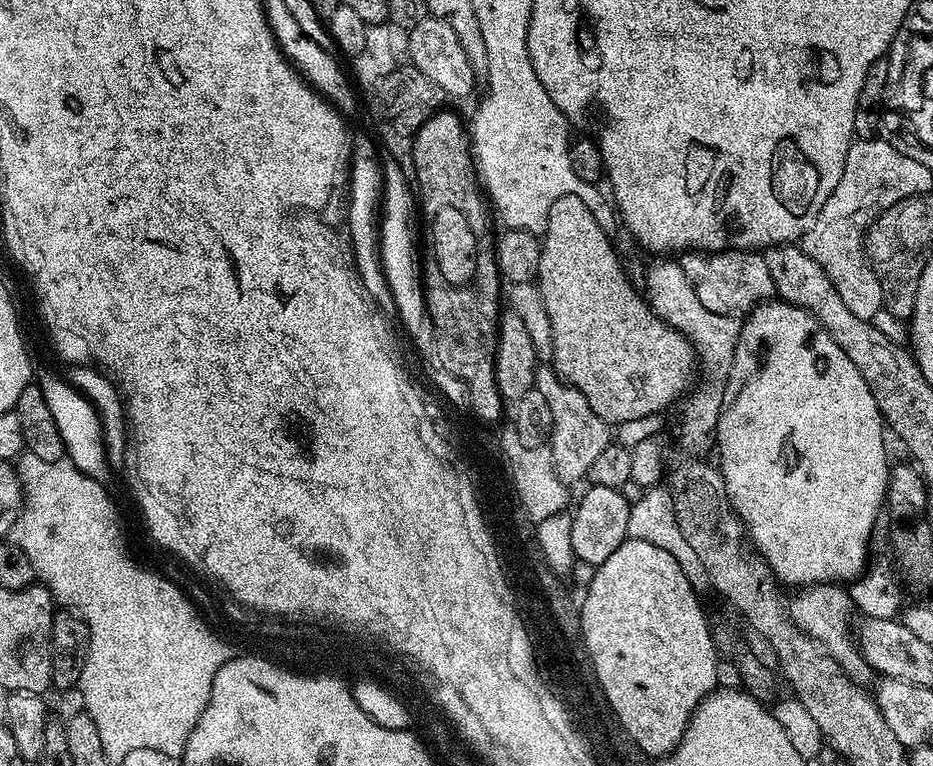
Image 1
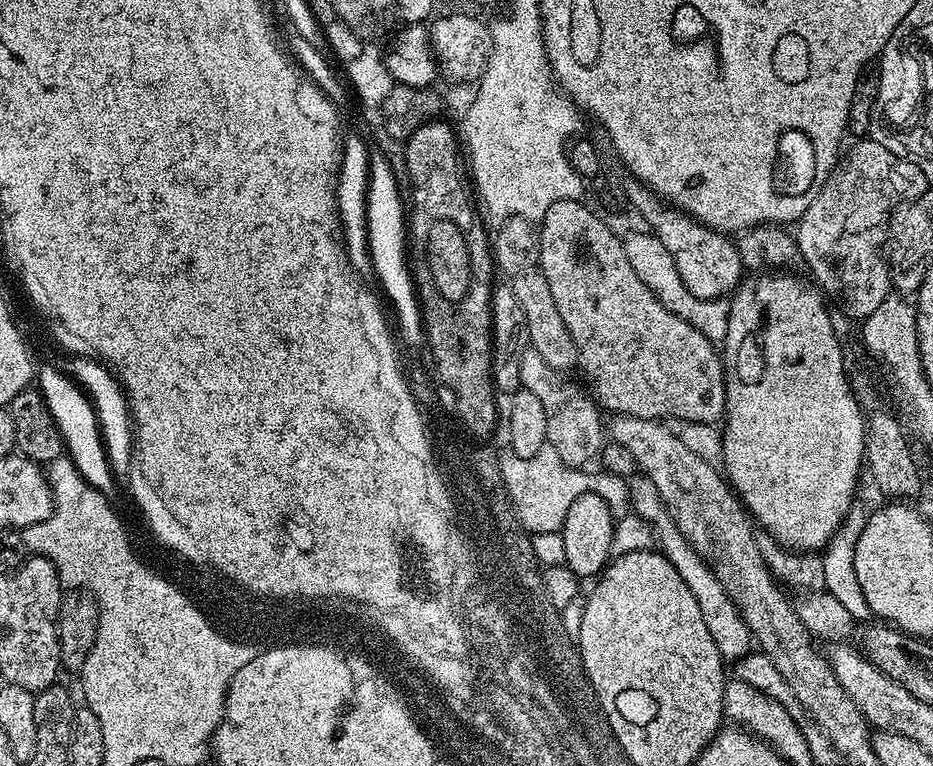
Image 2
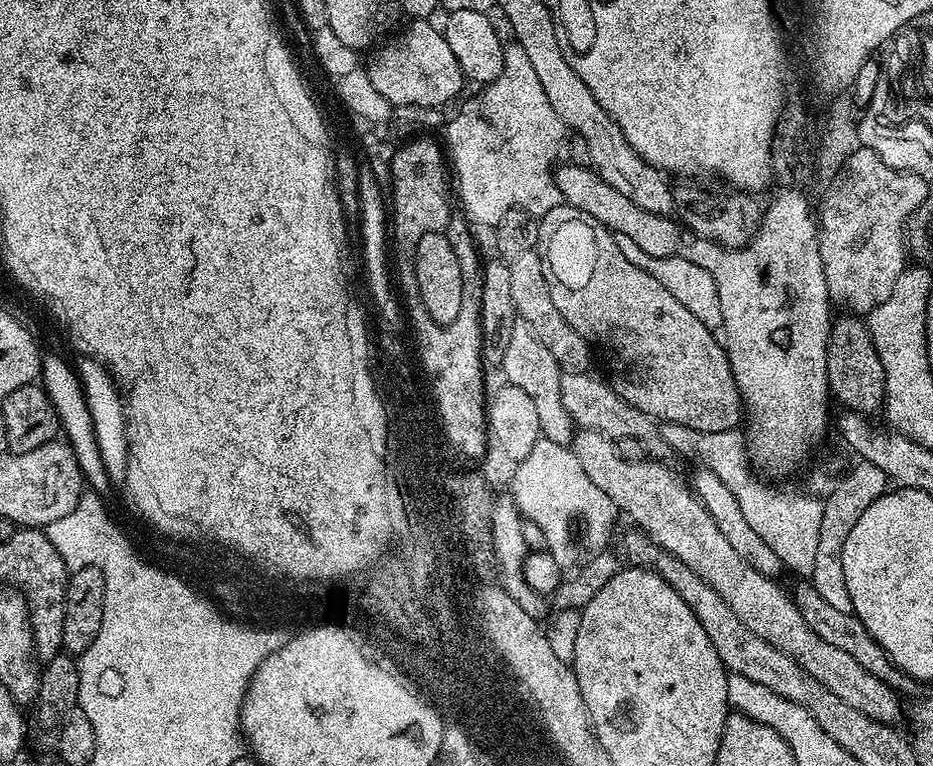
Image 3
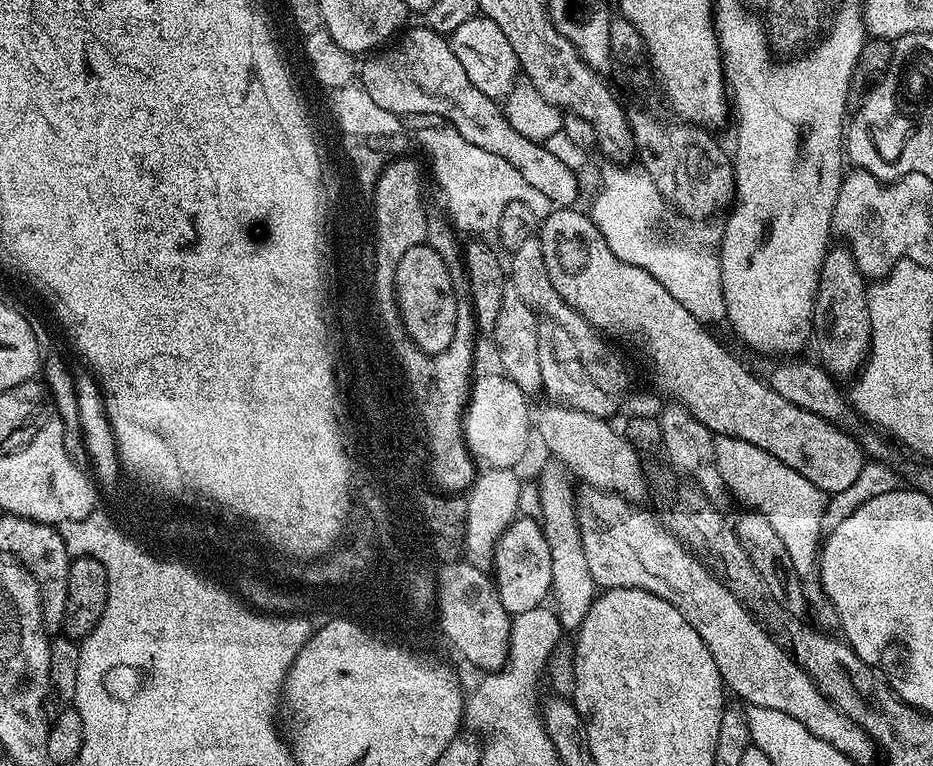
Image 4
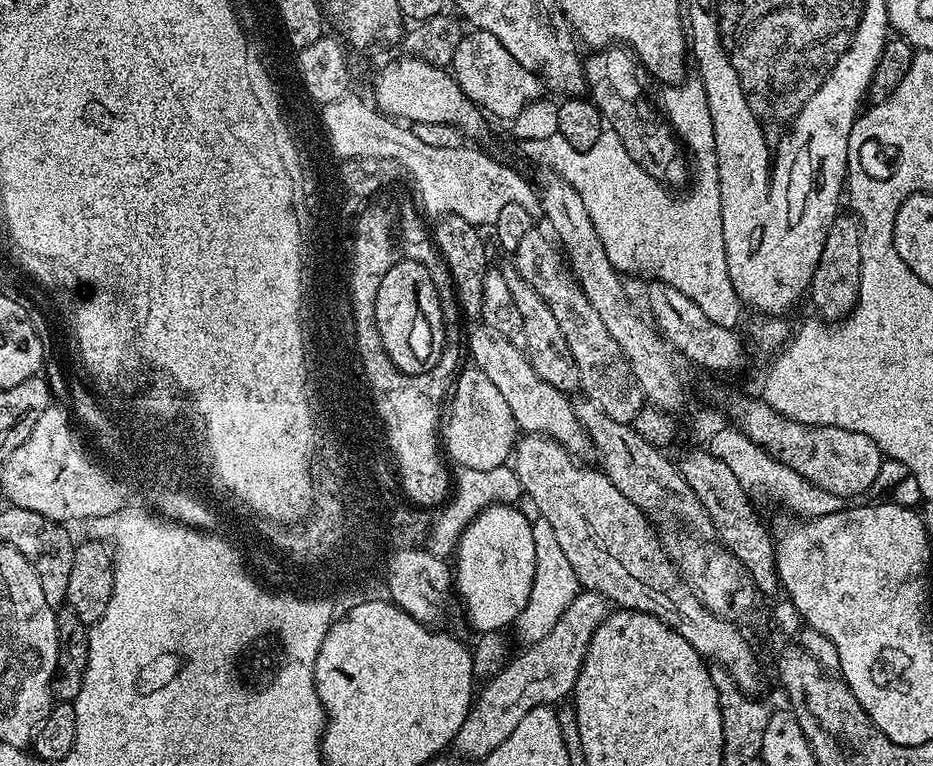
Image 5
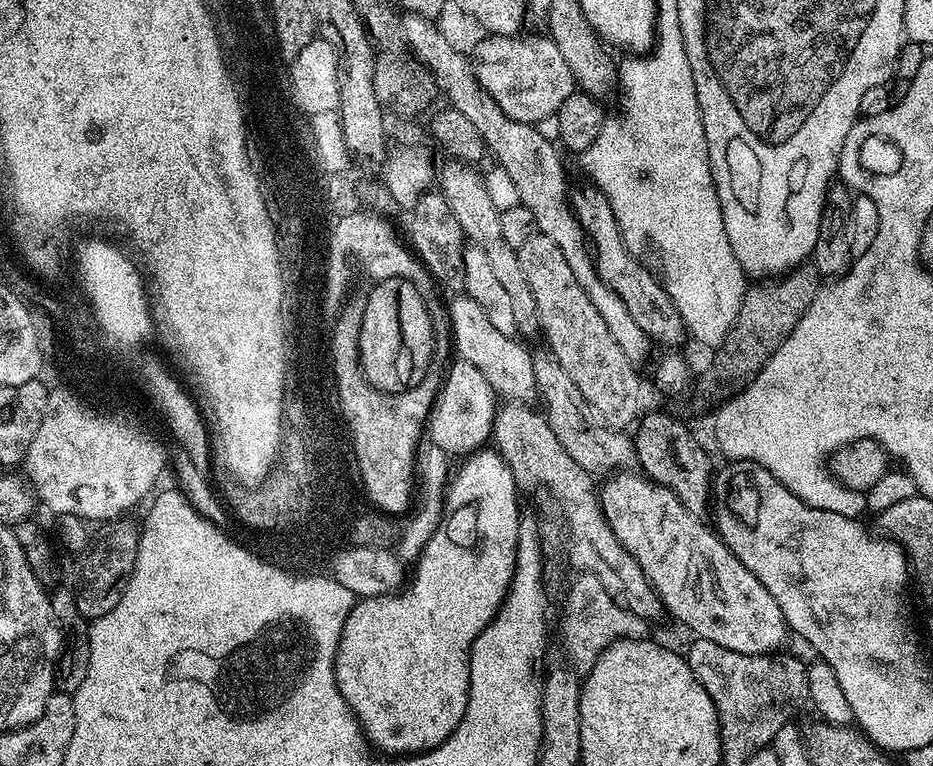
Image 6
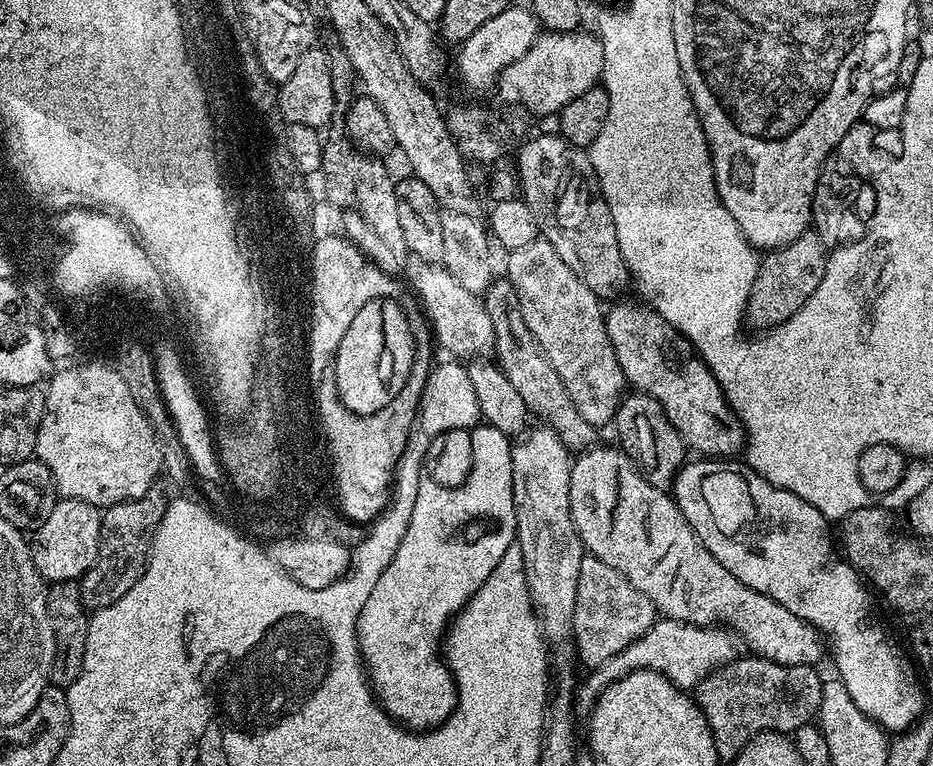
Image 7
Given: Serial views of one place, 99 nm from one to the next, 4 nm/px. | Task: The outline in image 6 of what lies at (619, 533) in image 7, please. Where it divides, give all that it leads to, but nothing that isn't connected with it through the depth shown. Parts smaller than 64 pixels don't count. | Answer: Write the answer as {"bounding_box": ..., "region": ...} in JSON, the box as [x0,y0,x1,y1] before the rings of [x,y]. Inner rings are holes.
{"bounding_box":[598,470,790,656],"region":[[[617,470],[605,480],[608,481],[602,484],[598,495],[606,522],[614,530],[618,542],[622,542],[622,546],[636,559],[638,566],[642,566],[646,578],[651,582],[652,589],[659,594],[661,605],[667,610],[667,613],[669,610],[680,623],[685,624],[693,632],[691,634],[693,637],[709,640],[710,642],[718,642],[718,646],[726,646],[726,650],[738,650],[738,654],[766,656],[779,653],[783,649],[780,647],[787,642],[788,636],[790,637],[790,629],[782,610],[778,606],[778,602],[774,602],[774,594],[770,594],[770,590],[766,590],[766,586],[762,586],[762,582],[758,582],[756,575],[750,570],[746,570],[746,566],[742,566],[742,562],[738,562],[738,558],[725,546],[719,535],[709,525],[708,529],[703,524],[705,521],[701,517],[690,514],[690,510],[686,510],[686,506],[682,506],[680,499],[668,488],[662,487],[661,484],[655,484],[646,475],[639,474],[637,471]]]}

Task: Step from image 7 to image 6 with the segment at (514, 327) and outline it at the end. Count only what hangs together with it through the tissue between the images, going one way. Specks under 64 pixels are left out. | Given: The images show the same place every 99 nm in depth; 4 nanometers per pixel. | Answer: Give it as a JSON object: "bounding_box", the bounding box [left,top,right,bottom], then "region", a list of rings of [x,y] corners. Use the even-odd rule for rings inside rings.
{"bounding_box":[532,352,637,474],"region":[[[536,352],[532,357],[536,391],[539,403],[544,403],[542,414],[548,419],[550,430],[554,430],[558,442],[562,442],[562,450],[566,450],[566,454],[570,454],[570,458],[574,458],[582,470],[593,474],[611,474],[617,470],[631,469],[637,463],[633,437],[627,431],[608,427],[592,411],[586,398],[582,398],[578,386],[570,382],[570,374],[562,370],[556,357],[544,352]]]}

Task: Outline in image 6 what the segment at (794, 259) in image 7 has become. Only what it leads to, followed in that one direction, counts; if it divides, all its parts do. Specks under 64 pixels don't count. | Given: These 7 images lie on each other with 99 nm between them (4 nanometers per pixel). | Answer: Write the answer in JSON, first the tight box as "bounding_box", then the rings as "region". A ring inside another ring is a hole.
{"bounding_box":[691,262,821,409],"region":[[[811,262],[799,264],[779,278],[760,278],[749,283],[726,338],[715,349],[716,361],[712,368],[701,374],[696,389],[695,384],[691,389],[693,406],[711,409],[753,380],[771,356],[784,345],[784,339],[798,326],[821,287],[821,274]]]}

